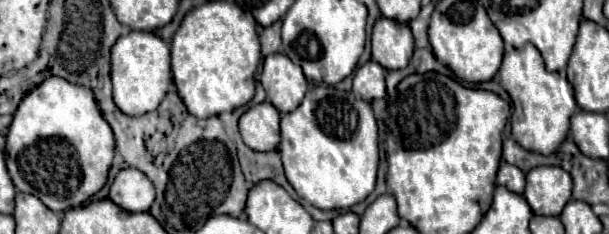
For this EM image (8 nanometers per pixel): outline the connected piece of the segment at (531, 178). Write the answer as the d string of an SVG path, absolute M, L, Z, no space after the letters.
M536 166L526 174L526 192L534 214L558 216L572 198L572 178L560 166Z

